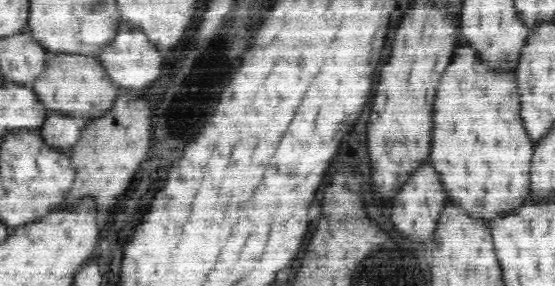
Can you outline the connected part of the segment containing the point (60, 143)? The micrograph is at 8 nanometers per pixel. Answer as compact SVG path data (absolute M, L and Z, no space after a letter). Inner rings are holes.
M52 112L47 113L45 124L38 133L44 142L54 148L70 148L81 135L81 122L76 118L62 118Z

